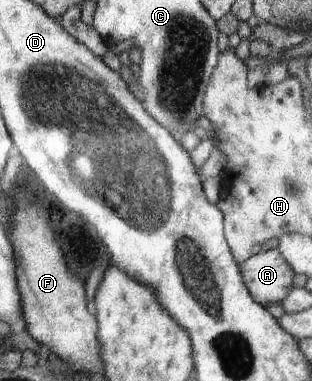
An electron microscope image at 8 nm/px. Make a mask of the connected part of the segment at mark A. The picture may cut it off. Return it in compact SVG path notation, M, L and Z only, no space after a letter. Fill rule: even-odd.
M279 248L260 251L241 262L239 269L252 300L263 307L281 304L294 286L295 271Z

